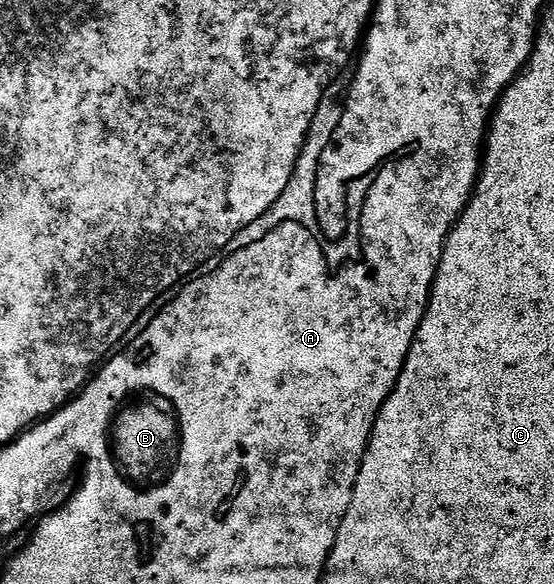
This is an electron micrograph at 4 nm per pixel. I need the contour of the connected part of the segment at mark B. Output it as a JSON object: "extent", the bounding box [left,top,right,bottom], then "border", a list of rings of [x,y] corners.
{"extent":[111,403,179,483],"border":[[[129,403],[118,412],[111,430],[111,448],[114,458],[123,470],[126,478],[134,483],[149,483],[161,468],[166,468],[165,460],[174,456],[175,450],[179,445],[179,430],[177,427],[176,416],[168,408],[157,405],[133,405]]]}

